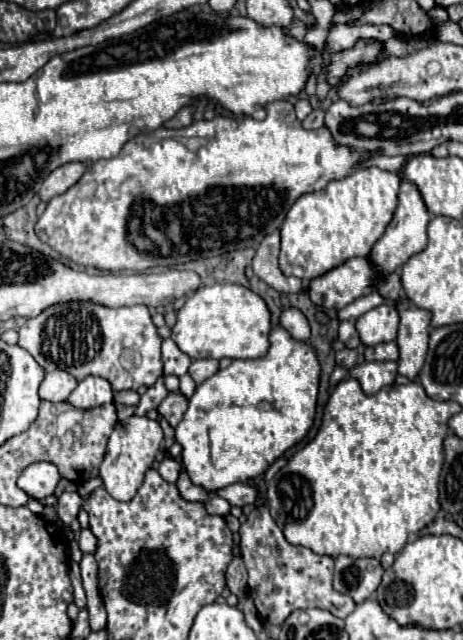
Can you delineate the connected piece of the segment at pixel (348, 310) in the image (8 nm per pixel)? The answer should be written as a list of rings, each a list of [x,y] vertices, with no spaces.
[[[375,290],[371,294],[355,300],[347,307],[338,310],[338,319],[344,321],[350,318],[358,318],[363,313],[382,304],[395,306],[396,301],[384,299],[378,291]]]

